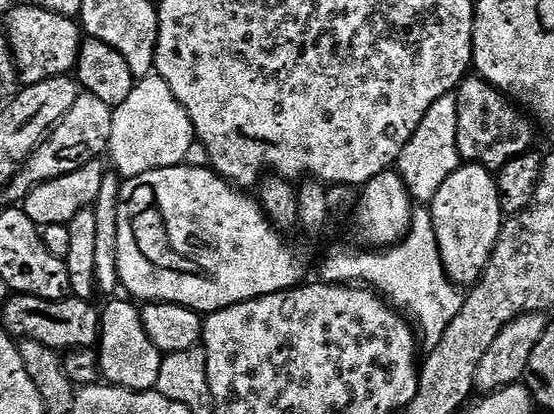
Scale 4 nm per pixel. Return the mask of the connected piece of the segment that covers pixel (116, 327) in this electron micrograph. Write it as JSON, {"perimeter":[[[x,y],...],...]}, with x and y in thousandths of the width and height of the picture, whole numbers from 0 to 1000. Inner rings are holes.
{"perimeter":[[[213,722],[195,725],[193,739],[184,739],[184,775],[179,790],[179,819],[175,831],[175,860],[179,872],[179,896],[184,918],[199,932],[229,940],[240,949],[269,947],[282,937],[285,925],[285,906],[291,903],[291,882],[294,877],[296,855],[271,826],[264,795],[258,787],[258,758],[235,725],[211,727]]]}

